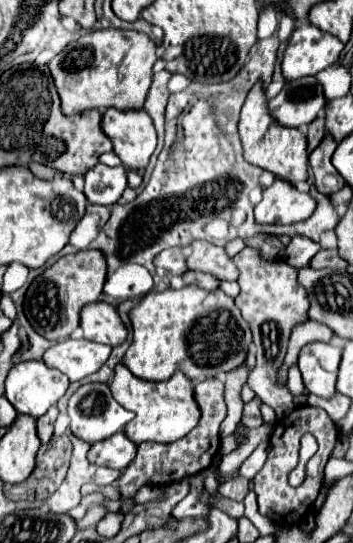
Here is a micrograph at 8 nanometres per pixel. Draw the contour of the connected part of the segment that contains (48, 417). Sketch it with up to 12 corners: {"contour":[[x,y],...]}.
{"contour":[[50,407],[36,419],[38,437],[48,443],[52,437],[58,409]]}

